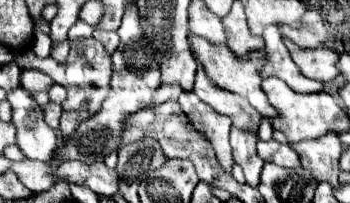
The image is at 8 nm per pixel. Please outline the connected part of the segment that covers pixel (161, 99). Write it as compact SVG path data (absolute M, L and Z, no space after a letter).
M160 86L154 90L154 104L164 104L166 100L176 100L180 96L180 90L174 86Z

